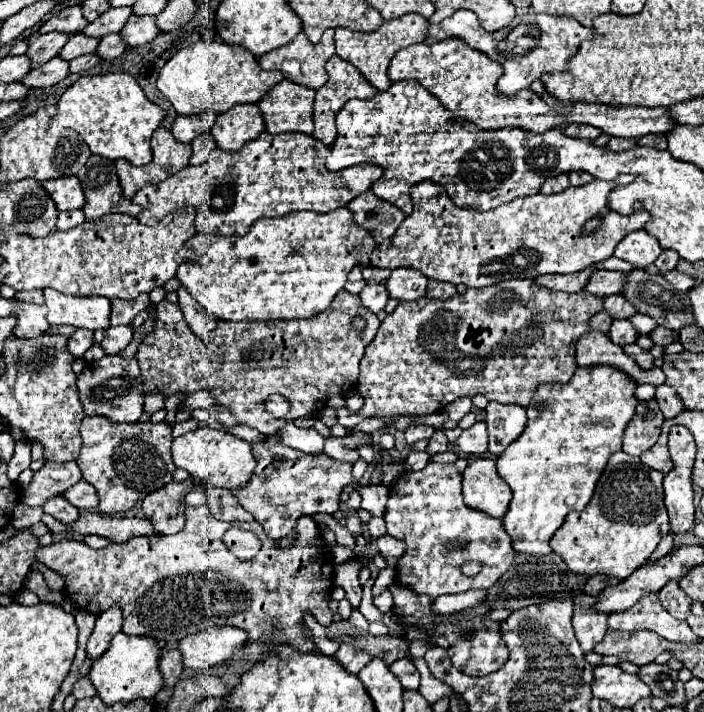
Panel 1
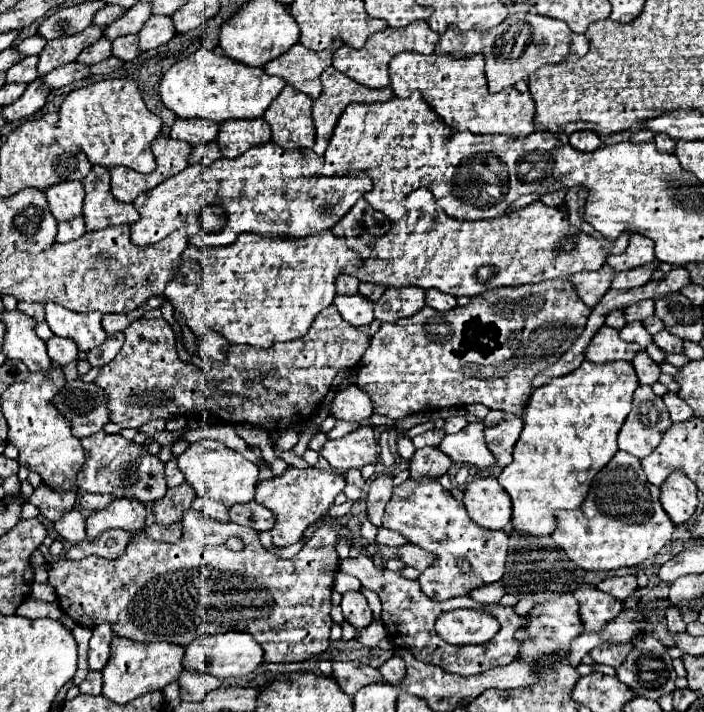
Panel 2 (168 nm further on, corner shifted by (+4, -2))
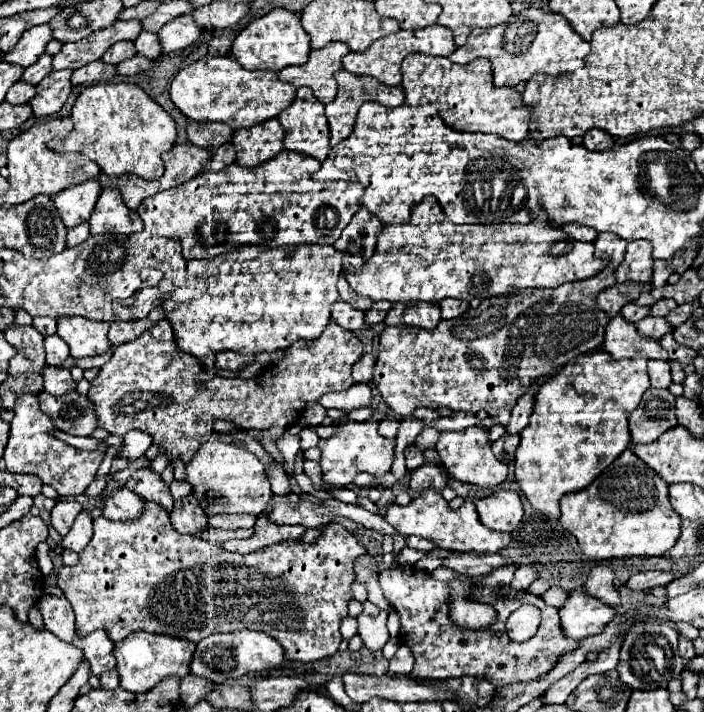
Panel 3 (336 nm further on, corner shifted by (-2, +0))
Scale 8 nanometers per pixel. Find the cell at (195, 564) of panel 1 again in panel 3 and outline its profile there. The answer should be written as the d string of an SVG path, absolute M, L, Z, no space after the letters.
M145 501L139 519L109 521L105 517L97 517L93 521L93 537L91 537L89 545L79 553L79 563L73 567L59 569L59 587L63 589L65 597L73 605L73 611L77 617L77 631L81 637L89 635L95 629L105 629L109 633L111 641L121 641L135 631L147 631L147 633L161 633L161 635L179 637L179 639L191 641L191 643L199 643L201 639L205 639L211 633L231 633L231 631L239 631L239 629L253 629L253 631L263 631L263 633L275 637L275 641L279 641L281 647L285 649L285 659L309 663L309 661L319 661L323 657L329 657L329 655L337 653L337 649L339 649L339 643L343 639L339 633L339 623L343 617L347 617L347 603L353 599L351 589L349 589L349 585L355 581L353 563L355 563L355 557L363 555L363 553L367 553L367 551L365 551L363 543L359 541L359 537L335 521L329 523L327 529L323 531L323 535L311 545L303 543L303 541L285 541L285 543L275 543L275 545L263 547L263 549L259 549L255 553L247 553L247 555L231 553L231 551L225 551L221 543L211 543L211 541L197 539L197 537L175 531L169 521L169 513L163 511L163 507L159 507L157 503Z

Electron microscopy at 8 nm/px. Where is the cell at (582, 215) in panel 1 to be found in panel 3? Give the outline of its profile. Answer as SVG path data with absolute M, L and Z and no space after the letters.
M433 195L419 201L411 209L411 217L403 225L385 225L383 235L377 239L375 255L365 261L361 273L346 276L351 287L359 295L367 295L373 301L441 301L445 297L467 299L485 295L509 295L525 287L557 287L567 281L589 279L605 267L603 259L595 257L595 245L589 241L575 241L559 227L547 223L547 213L541 211L537 219L525 225L455 225L447 219L445 211Z

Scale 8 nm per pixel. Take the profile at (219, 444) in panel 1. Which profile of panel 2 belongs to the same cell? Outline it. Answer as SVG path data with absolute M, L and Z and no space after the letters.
M203 439L203 441L191 443L187 451L177 457L177 461L179 461L179 469L185 473L185 481L195 489L199 497L209 497L209 499L213 497L225 507L233 507L237 503L249 503L255 497L259 467L247 461L241 453L223 445L221 441Z

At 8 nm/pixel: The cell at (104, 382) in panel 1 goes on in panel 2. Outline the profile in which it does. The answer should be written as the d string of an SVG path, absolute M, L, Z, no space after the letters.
M79 379L65 383L63 393L55 395L53 405L71 423L71 431L77 439L89 437L109 423L105 393L93 383L81 383Z

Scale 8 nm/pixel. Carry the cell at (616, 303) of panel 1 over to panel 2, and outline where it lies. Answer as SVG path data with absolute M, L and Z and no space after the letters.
M649 299L649 301L639 301L639 303L633 303L631 307L625 309L625 317L627 321L643 321L647 317L651 317L655 313L655 303Z

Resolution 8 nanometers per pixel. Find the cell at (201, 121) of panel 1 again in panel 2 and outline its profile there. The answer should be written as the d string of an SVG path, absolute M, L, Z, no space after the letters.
M201 117L199 119L177 119L171 129L173 139L187 141L193 147L213 141L217 133L219 133L219 125L215 121L201 119Z

